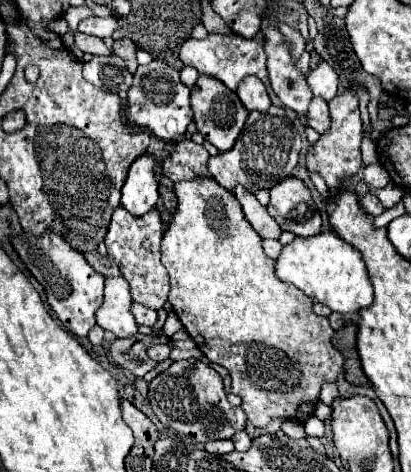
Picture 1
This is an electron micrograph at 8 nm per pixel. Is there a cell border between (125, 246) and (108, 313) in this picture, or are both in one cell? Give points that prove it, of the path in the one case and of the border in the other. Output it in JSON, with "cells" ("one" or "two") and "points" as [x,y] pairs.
{"cells":"two","points":[[120,275],[123,278],[125,278],[125,280],[127,280],[127,282],[129,283],[131,289],[131,296],[133,297],[133,302]]}

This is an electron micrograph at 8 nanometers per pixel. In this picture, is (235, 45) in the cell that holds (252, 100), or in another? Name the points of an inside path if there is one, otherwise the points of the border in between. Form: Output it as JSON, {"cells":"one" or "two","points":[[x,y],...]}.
{"cells":"two","points":[[236,91],[236,89],[239,87],[239,84],[247,76],[255,75],[266,86],[272,105]]}

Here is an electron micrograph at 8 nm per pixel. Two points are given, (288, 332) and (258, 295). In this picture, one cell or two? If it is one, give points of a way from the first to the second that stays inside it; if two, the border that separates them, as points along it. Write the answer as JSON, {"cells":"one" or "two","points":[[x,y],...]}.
{"cells":"one","points":[[275,313]]}

